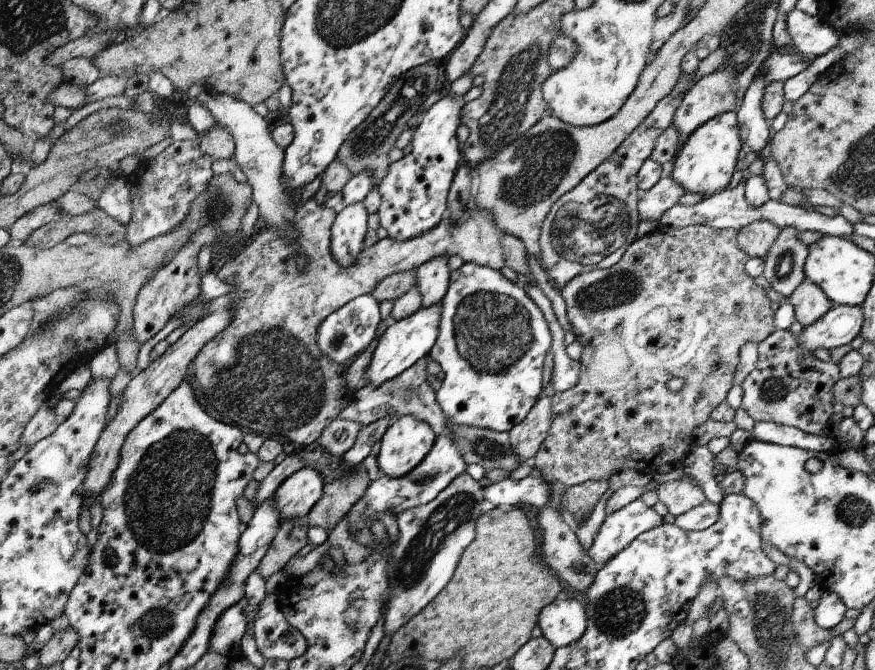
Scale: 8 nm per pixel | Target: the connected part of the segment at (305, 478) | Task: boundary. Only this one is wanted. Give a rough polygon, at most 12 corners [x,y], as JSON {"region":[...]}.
{"region":[[309,466],[286,478],[274,498],[282,521],[309,515],[325,494]]}

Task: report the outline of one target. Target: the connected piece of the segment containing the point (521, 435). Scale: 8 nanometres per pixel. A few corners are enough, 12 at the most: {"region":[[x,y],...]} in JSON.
{"region":[[544,394],[508,432],[519,462],[536,456],[553,427]]}

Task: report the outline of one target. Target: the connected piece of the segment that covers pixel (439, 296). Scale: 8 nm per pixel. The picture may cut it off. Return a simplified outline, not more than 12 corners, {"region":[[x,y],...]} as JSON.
{"region":[[448,257],[418,269],[421,308],[444,299],[450,284]]}

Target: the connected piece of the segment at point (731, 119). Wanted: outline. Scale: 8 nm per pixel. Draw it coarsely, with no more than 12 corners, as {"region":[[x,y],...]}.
{"region":[[722,113],[690,134],[669,176],[710,197],[735,173],[738,114]]}

